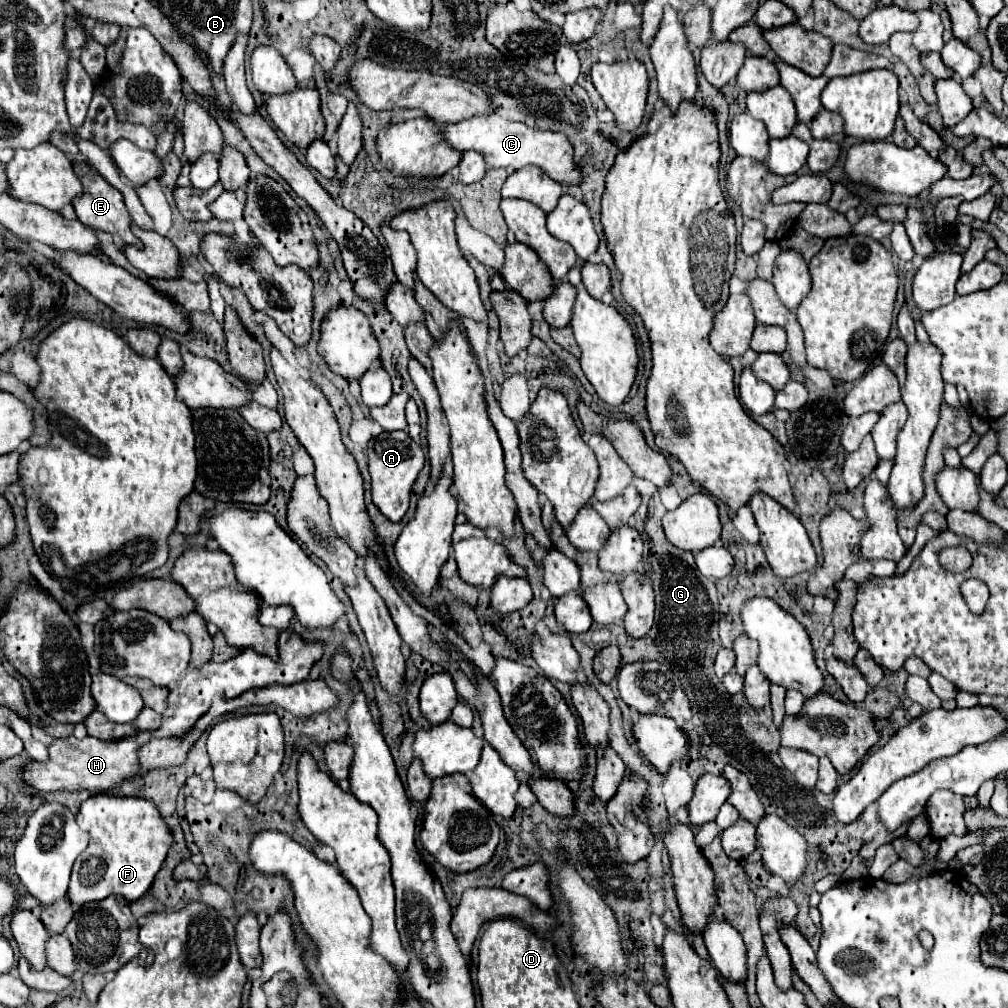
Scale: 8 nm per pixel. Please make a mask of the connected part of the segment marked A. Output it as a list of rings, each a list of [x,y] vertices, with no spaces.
[[[386,431],[368,443],[368,471],[372,477],[372,501],[384,517],[398,523],[410,503],[410,491],[424,467],[422,447],[412,441],[404,431]]]

